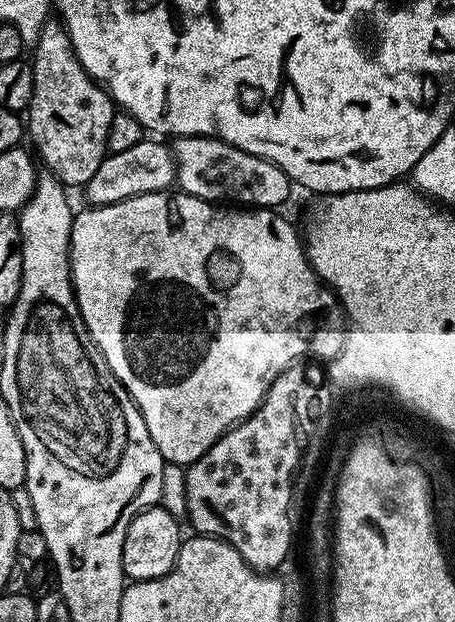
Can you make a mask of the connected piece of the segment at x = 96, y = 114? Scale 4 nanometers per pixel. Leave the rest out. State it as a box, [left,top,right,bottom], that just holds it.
[25,19,117,187]

